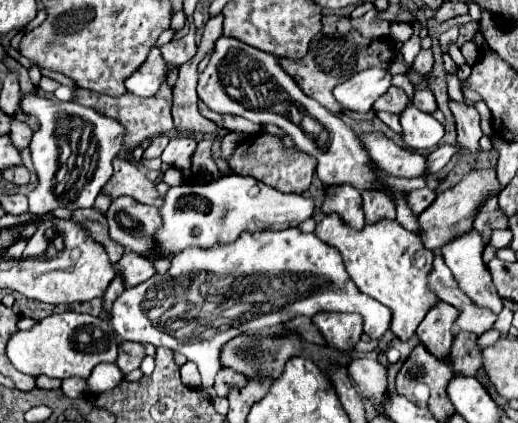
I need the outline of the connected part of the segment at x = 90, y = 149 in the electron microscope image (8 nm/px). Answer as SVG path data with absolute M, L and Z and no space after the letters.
M26 94L20 108L24 114L36 116L42 126L30 144L32 162L38 174L38 186L28 194L30 212L42 216L56 208L92 208L102 186L112 176L114 158L124 152L124 126L118 120L96 112L94 108L56 98Z

